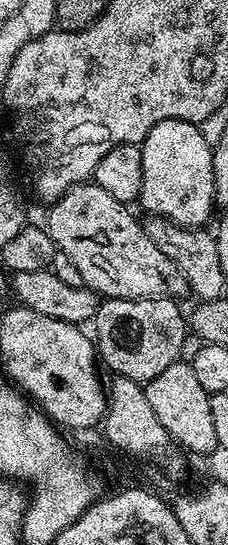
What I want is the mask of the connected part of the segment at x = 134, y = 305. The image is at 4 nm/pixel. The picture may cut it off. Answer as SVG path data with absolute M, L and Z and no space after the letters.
M105 299L104 301L98 302L97 313L91 320L91 328L93 327L94 332L92 331L92 334L95 336L95 346L100 362L104 366L106 363L110 367L110 372L113 375L122 375L142 385L149 383L155 377L159 377L159 373L163 373L163 369L167 369L167 365L176 363L182 358L181 350L185 347L185 331L187 335L187 315L184 310L181 312L181 305L176 299Z

